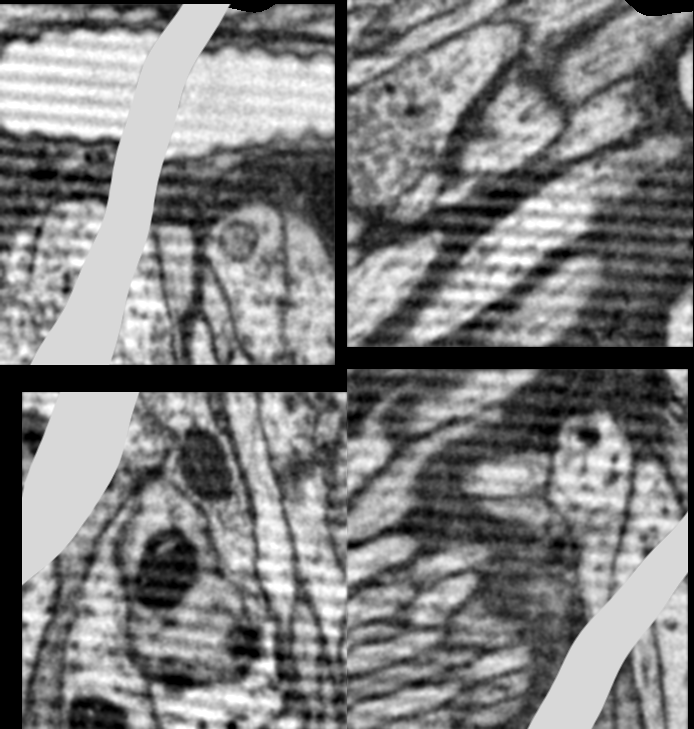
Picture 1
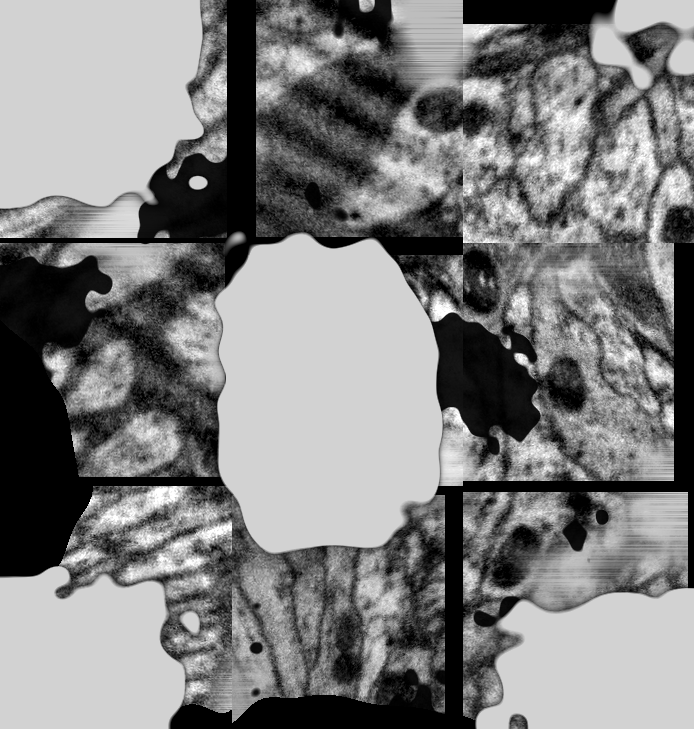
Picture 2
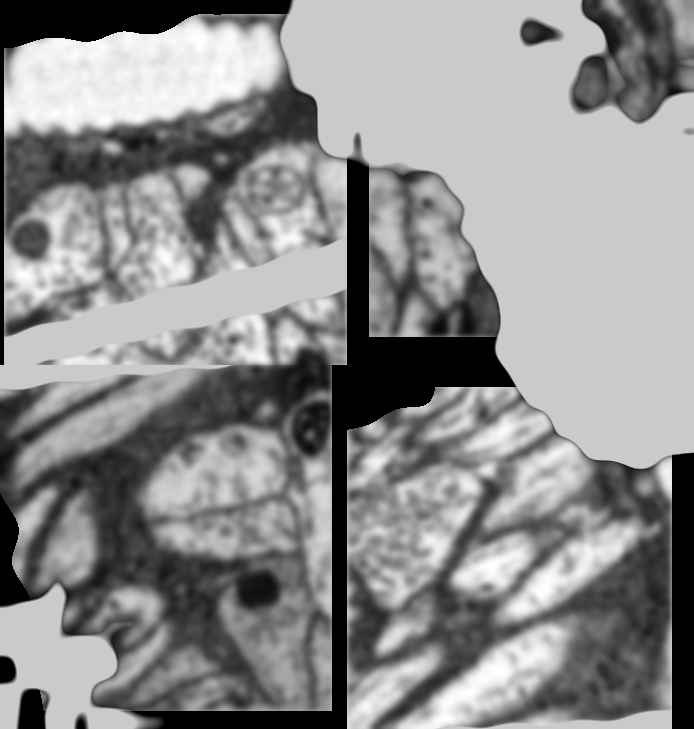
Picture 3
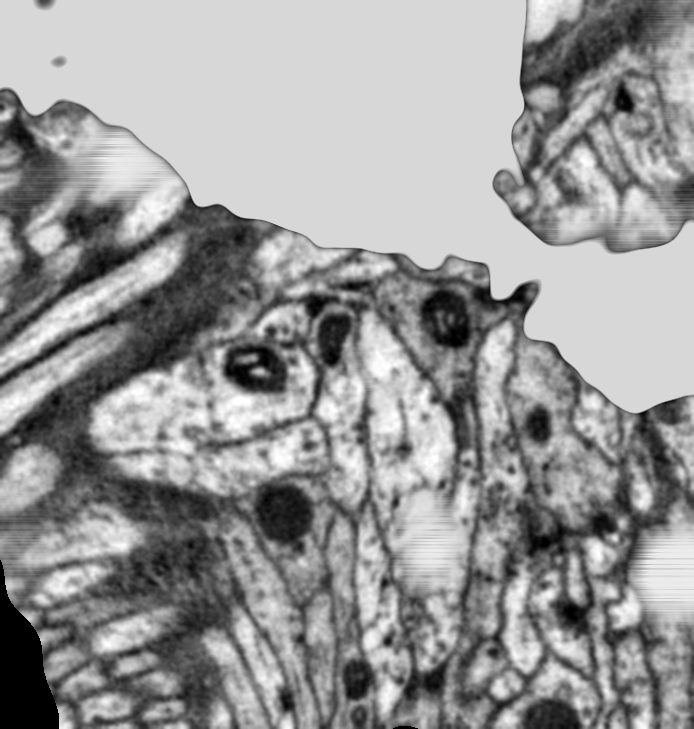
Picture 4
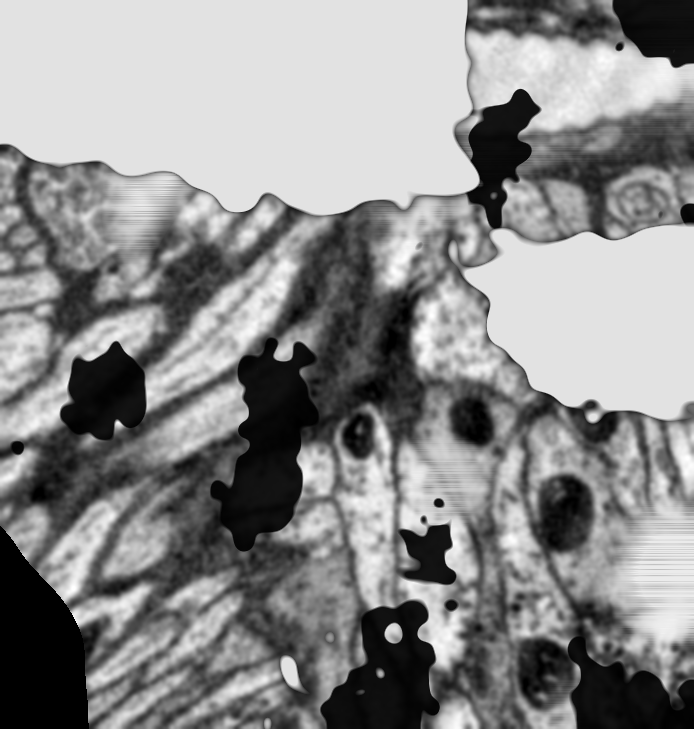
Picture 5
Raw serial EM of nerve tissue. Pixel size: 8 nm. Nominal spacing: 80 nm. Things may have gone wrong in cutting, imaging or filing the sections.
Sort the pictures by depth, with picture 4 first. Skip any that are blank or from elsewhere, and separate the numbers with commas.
4, 2, 3, 5, 1

